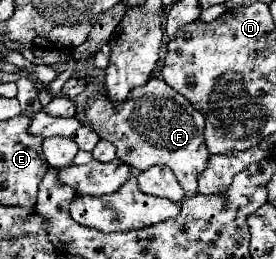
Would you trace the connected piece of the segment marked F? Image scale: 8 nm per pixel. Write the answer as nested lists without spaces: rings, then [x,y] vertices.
[[[154,77],[144,87],[132,89],[124,103],[108,101],[106,93],[90,95],[86,101],[86,119],[100,139],[116,145],[116,157],[128,167],[146,171],[154,165],[166,165],[188,195],[196,193],[198,175],[210,157],[204,145],[204,117],[162,79]]]

